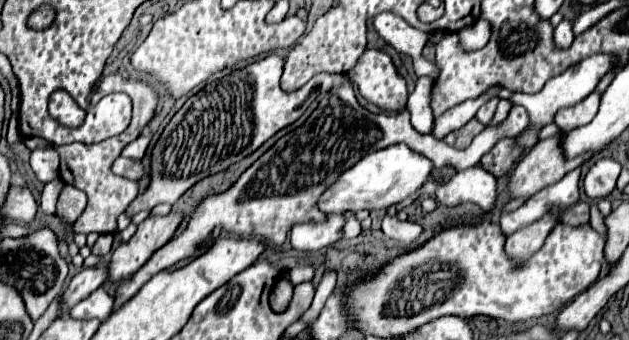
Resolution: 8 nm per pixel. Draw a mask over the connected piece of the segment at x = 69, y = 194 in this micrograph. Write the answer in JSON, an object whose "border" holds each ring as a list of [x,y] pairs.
{"border":[[[66,185],[58,195],[58,203],[56,203],[58,217],[62,217],[68,225],[72,225],[80,217],[84,207],[86,207],[86,195],[80,189]]]}

